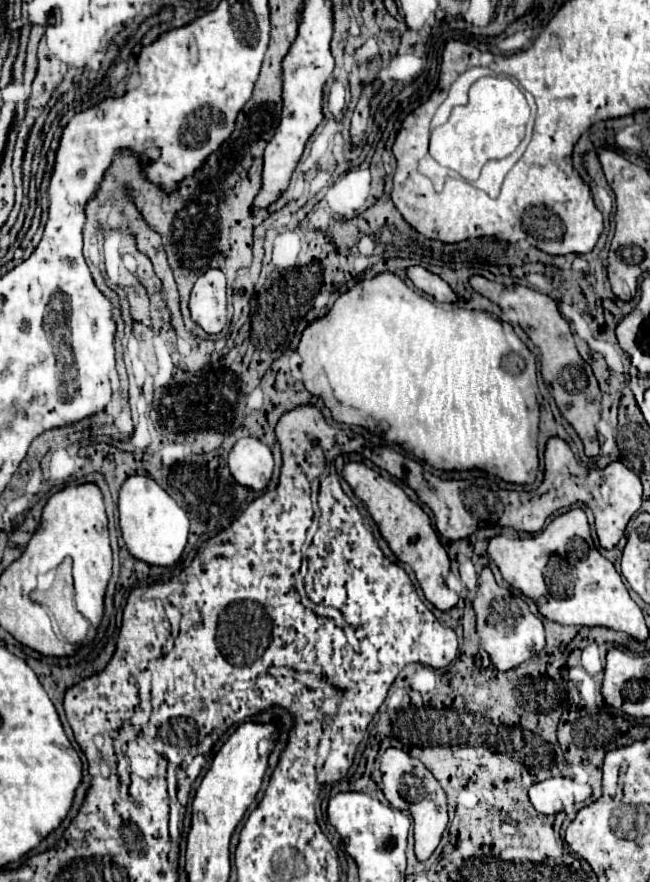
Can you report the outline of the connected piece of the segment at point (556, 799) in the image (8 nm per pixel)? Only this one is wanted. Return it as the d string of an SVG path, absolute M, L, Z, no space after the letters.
M553 777L547 781L539 781L529 789L531 805L539 813L547 813L547 815L581 805L589 797L591 797L589 785L581 785L567 777Z

